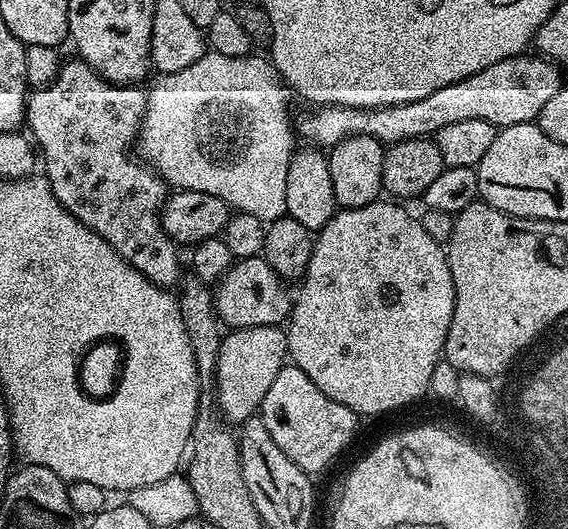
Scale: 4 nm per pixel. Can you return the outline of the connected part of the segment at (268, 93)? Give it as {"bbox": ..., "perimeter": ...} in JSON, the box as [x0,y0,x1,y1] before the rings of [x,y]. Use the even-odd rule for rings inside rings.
{"bbox":[136,51,294,222],"perimeter":[[[207,51],[196,62],[192,62],[192,66],[188,66],[179,72],[169,73],[165,78],[162,78],[162,81],[154,89],[152,87],[149,89],[146,98],[146,113],[142,119],[142,127],[138,130],[136,144],[139,149],[142,147],[143,154],[141,153],[141,155],[149,161],[154,171],[166,181],[171,189],[212,194],[212,198],[220,198],[230,205],[234,212],[247,212],[256,218],[260,218],[263,222],[269,222],[278,220],[286,215],[286,179],[288,178],[288,166],[291,164],[291,158],[294,153],[292,126],[287,116],[288,100],[286,94],[276,78],[273,66],[266,59],[257,56],[257,54],[229,58],[222,54]],[[202,108],[210,108],[210,128],[230,128],[230,140],[198,140],[198,132],[194,132],[194,128],[198,128],[198,112],[202,112]]]}

